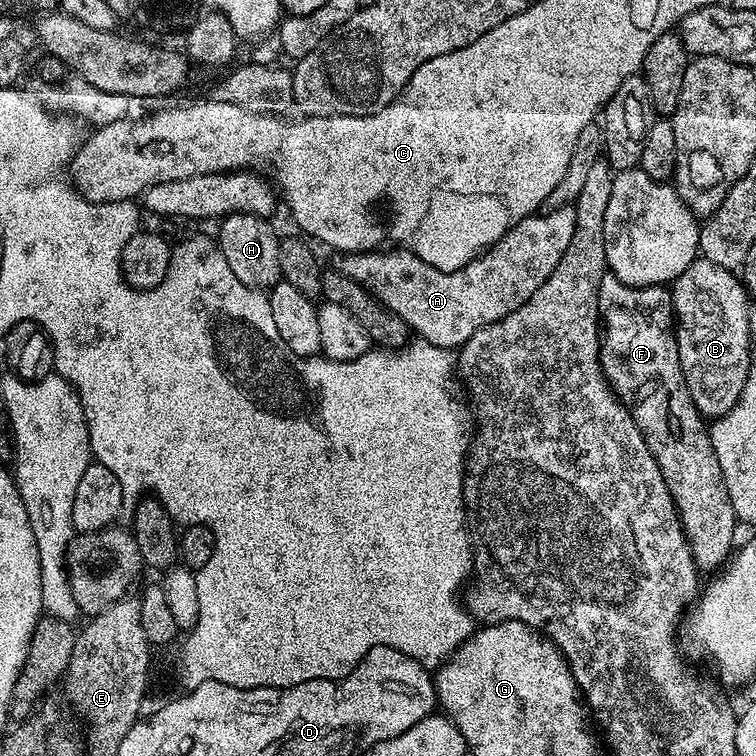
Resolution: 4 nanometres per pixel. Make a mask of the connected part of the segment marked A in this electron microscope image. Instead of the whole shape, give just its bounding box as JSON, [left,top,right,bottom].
[338,206,574,350]

